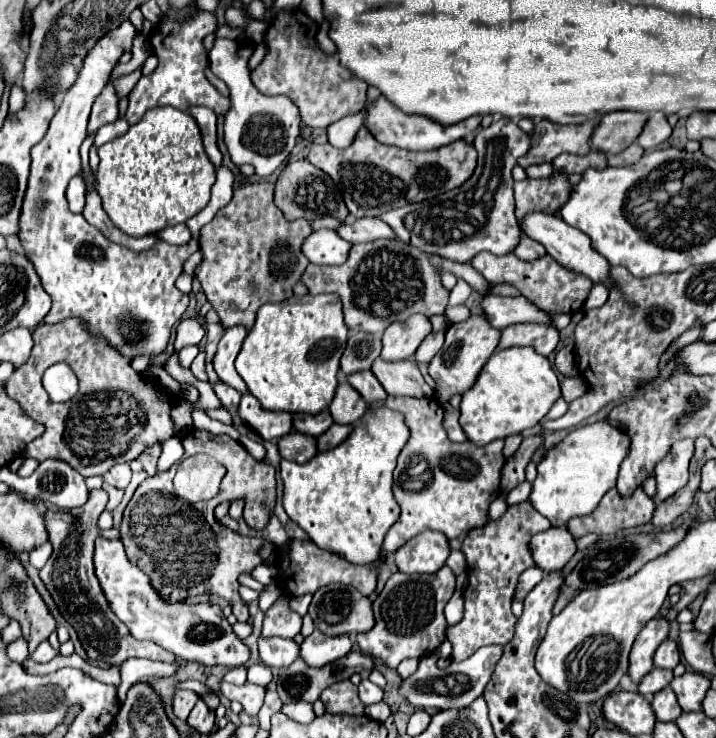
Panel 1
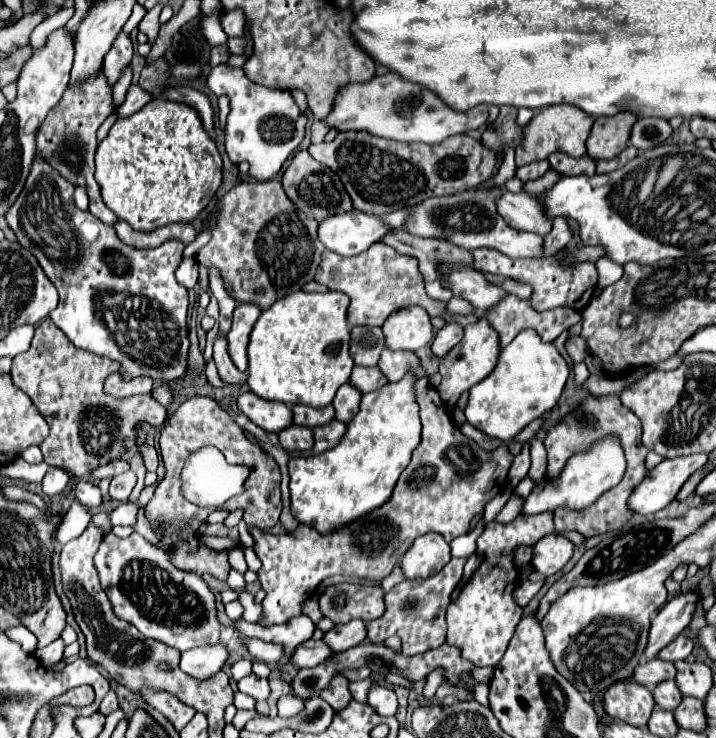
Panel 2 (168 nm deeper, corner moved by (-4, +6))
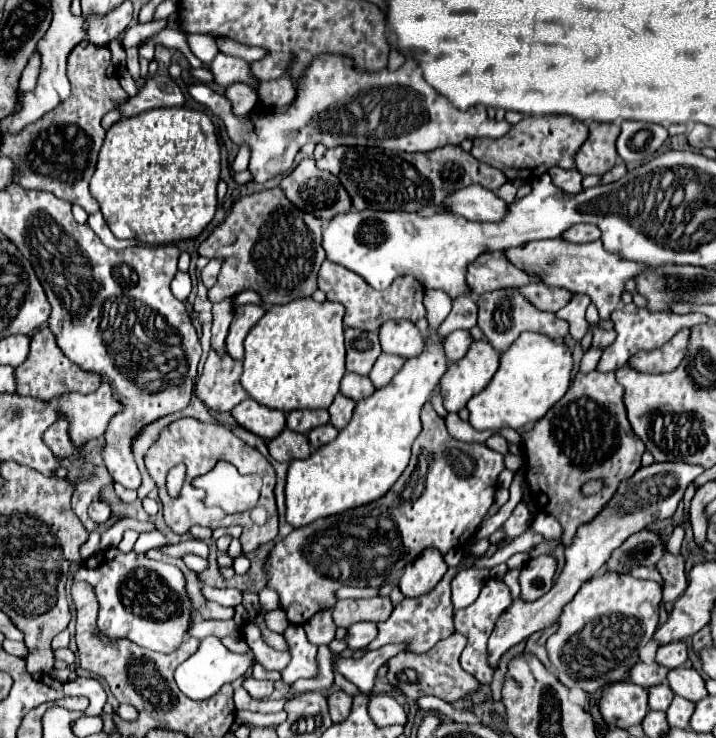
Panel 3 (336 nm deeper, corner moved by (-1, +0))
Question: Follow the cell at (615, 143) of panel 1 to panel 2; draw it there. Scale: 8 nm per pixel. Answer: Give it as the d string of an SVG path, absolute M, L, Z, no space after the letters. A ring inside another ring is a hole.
M620 111L614 117L598 117L586 141L588 155L592 155L592 159L612 159L620 155L628 145L636 121L638 117L630 111Z

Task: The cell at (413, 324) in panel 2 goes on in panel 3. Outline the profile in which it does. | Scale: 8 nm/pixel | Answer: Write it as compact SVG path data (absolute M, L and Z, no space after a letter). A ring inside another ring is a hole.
M387 321L379 329L379 341L383 353L401 355L405 359L421 353L425 347L423 335L411 321Z

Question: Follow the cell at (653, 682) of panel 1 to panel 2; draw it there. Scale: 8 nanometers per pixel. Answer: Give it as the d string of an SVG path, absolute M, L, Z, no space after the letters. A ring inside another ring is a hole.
M658 657L638 665L636 671L634 671L634 681L644 685L644 687L656 687L658 683L662 683L666 679L674 679L674 677L676 677L674 663L662 661Z

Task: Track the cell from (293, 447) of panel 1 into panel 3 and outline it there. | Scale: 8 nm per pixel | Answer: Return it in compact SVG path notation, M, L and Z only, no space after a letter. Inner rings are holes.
M289 429L281 431L275 439L271 439L267 449L275 461L285 461L285 463L295 459L305 459L311 453L307 437L301 433L293 433Z

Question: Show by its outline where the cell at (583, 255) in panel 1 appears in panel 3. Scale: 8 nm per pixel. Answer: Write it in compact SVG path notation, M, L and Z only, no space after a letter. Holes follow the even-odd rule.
M469 185L465 189L457 189L455 193L451 193L443 201L443 207L447 209L447 213L457 213L469 221L493 223L503 217L507 203L481 185Z

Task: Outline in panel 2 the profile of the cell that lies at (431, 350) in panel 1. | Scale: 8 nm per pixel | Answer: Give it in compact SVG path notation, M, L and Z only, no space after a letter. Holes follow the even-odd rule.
M448 323L446 327L442 327L436 335L434 335L434 339L432 339L432 353L436 355L436 357L442 357L442 355L446 355L460 339L462 339L462 327L460 325L456 325L456 323Z

